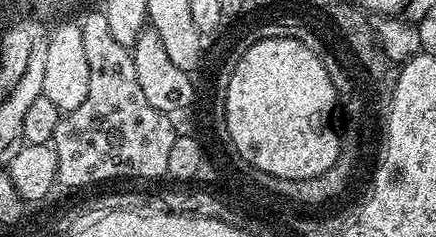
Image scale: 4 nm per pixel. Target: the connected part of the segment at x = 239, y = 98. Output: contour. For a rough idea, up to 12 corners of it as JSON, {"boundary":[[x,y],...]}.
{"boundary":[[304,43],[248,47],[238,148],[302,177],[333,161],[332,79]]}

